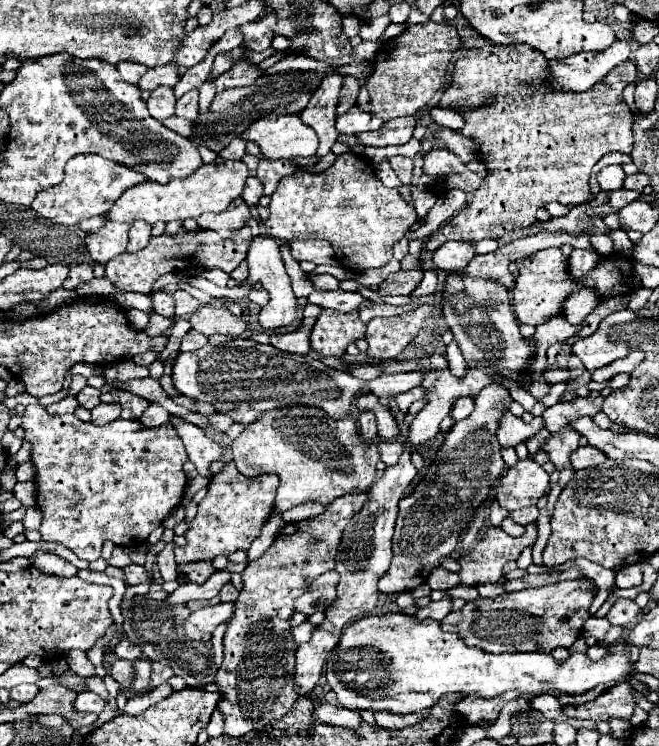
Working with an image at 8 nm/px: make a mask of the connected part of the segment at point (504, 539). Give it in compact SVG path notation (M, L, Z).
M535 523L525 525L525 533L521 537L511 537L501 527L489 525L487 531L485 531L485 537L477 543L477 547L457 559L459 565L461 565L461 571L459 571L461 581L465 585L473 585L473 587L475 585L483 585L483 583L495 583L495 581L499 581L503 577L505 563L517 561L517 557L521 555L521 551L525 547L533 547L535 541L537 541L537 525Z

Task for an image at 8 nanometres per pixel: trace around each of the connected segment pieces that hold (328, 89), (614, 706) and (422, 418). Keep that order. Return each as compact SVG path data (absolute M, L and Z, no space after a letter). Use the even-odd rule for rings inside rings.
M343 75L325 77L323 83L319 85L319 89L309 99L307 107L299 115L301 121L305 125L309 125L311 129L315 129L315 133L319 137L319 147L317 147L315 157L323 157L325 153L329 153L329 149L333 147L333 143L339 137L339 133L335 129L335 117L337 117L335 107L339 103L341 83L343 83Z
M619 683L613 689L607 689L597 699L585 705L567 705L563 713L575 719L591 719L591 721L609 721L609 719L629 719L635 709L635 697L631 685Z
M438 353L429 354L429 373L427 377L423 379L423 387L427 391L427 397L429 397L429 403L423 407L423 411L413 419L411 423L411 433L407 437L407 447L417 447L417 445L425 445L429 443L437 433L439 433L439 423L449 415L451 411L451 405L459 399L459 397L467 397L467 395L477 395L483 387L491 385L493 377L487 375L487 373L481 373L481 371L467 371L467 375L463 379L457 379L451 375L449 367L447 367L447 359Z

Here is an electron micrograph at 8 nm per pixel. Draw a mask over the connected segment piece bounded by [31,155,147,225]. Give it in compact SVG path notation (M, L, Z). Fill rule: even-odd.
M77 155L67 163L65 179L47 191L41 191L31 207L45 219L51 219L53 223L77 225L81 219L103 215L105 211L109 211L125 189L141 181L147 181L147 177L141 177L141 173L125 165L113 163L99 155Z

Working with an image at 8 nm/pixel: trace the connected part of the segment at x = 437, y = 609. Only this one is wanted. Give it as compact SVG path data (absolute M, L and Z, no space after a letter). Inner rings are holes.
M445 595L441 601L437 603L429 603L425 607L418 608L415 613L415 619L417 621L425 621L425 619L433 619L433 621L441 621L449 611L453 611L453 605L451 605L451 597Z

